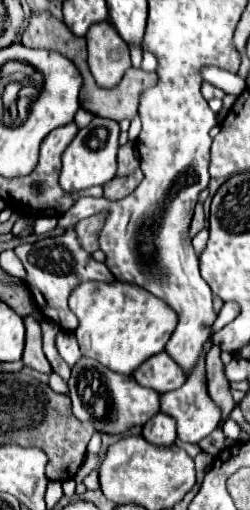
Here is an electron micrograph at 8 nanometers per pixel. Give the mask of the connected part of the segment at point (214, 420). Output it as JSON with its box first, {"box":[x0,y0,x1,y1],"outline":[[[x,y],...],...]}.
{"box":[160,338,222,442],"outline":[[[212,338],[206,340],[204,344],[204,350],[202,350],[202,356],[198,358],[194,370],[190,372],[186,384],[178,390],[172,390],[172,392],[166,392],[160,396],[160,410],[164,414],[170,414],[176,422],[178,422],[178,438],[182,442],[200,442],[202,438],[206,438],[222,420],[222,410],[214,404],[214,400],[210,400],[210,394],[208,394],[208,388],[206,388],[206,352],[210,350],[212,346]]]}

